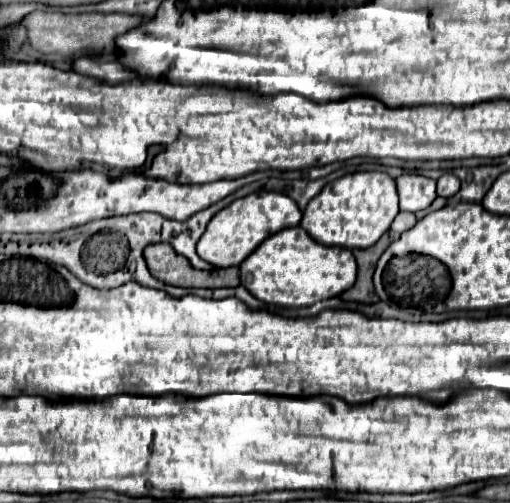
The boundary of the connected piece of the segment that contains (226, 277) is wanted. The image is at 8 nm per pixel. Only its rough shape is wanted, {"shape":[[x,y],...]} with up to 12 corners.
{"shape":[[169,244],[145,248],[149,272],[181,288],[235,288],[239,268],[197,270]]}

